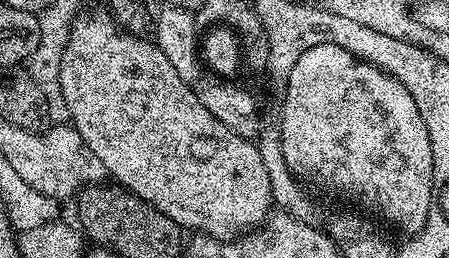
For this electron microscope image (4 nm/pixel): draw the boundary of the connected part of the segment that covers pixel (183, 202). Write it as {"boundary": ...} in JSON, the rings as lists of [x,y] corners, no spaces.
{"boundary":[[[110,16],[86,17],[76,22],[71,38],[67,41],[59,82],[63,101],[67,104],[70,124],[79,132],[81,139],[85,139],[89,151],[93,151],[93,155],[102,163],[104,174],[108,178],[112,177],[116,186],[126,189],[135,197],[140,197],[145,203],[149,203],[154,209],[173,219],[173,223],[177,223],[184,231],[194,231],[196,234],[212,237],[218,241],[233,241],[260,228],[272,216],[273,202],[269,175],[265,171],[265,162],[261,160],[258,144],[254,140],[229,131],[229,127],[225,127],[221,119],[213,119],[213,115],[205,111],[205,107],[199,101],[198,92],[188,82],[183,81],[181,75],[177,75],[173,63],[169,63],[168,50],[159,48],[154,40],[146,36],[128,33],[126,29],[117,27]]]}

